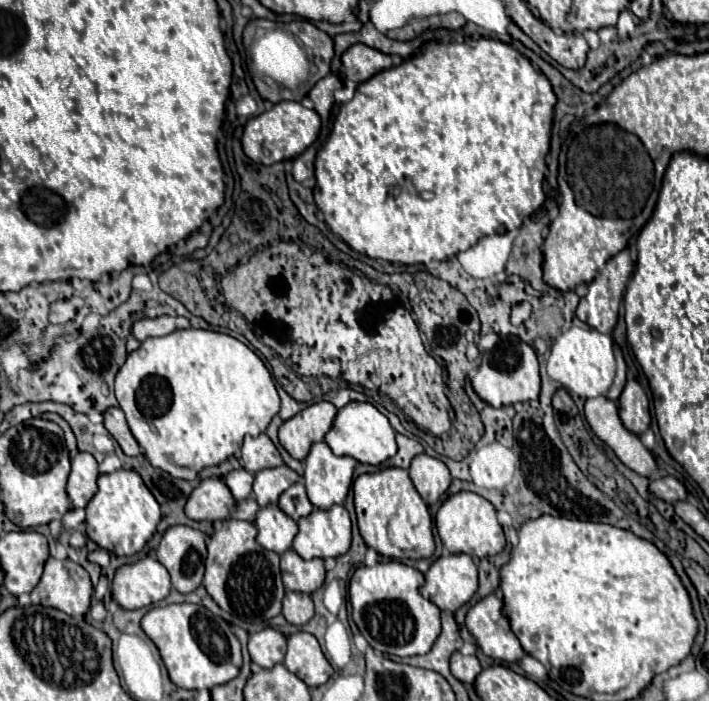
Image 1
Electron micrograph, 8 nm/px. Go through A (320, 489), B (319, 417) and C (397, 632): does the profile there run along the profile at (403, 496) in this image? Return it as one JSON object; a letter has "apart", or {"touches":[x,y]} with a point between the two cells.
{"A":{"touches":[351,486]},"B":"apart","C":{"touches":[393,559]}}

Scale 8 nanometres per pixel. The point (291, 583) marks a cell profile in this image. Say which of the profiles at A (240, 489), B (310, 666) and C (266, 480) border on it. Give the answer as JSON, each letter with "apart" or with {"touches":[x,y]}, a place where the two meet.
{"A":"apart","B":"apart","C":"apart"}

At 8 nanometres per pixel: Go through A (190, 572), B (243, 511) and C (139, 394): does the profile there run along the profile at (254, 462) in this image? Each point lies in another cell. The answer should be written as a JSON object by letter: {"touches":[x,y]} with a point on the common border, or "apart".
{"A":"apart","B":"apart","C":{"touches":[248,435]}}

